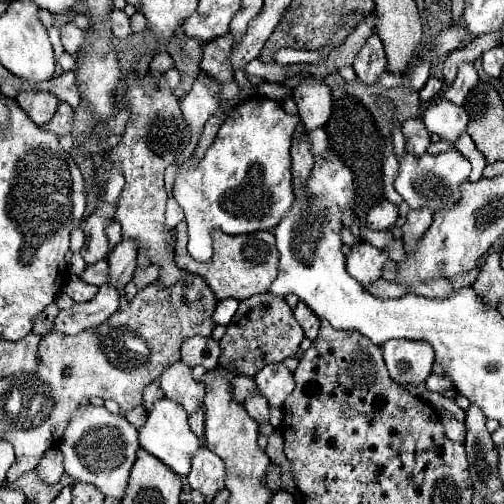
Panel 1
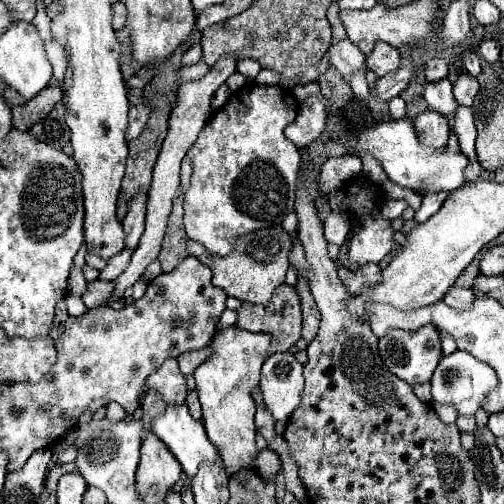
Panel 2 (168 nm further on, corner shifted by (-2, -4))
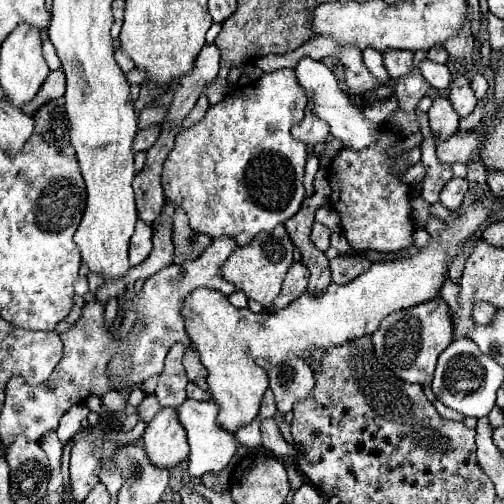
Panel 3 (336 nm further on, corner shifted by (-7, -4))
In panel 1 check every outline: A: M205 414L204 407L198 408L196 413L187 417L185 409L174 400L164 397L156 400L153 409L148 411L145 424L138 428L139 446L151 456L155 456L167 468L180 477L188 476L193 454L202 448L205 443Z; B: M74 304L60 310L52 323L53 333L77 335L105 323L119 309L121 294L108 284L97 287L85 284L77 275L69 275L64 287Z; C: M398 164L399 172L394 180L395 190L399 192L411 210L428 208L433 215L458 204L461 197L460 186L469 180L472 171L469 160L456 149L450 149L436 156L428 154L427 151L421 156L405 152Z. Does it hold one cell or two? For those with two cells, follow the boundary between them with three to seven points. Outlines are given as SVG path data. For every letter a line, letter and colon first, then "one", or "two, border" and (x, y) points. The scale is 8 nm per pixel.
A: two, border (188, 417), (187, 423), (190, 429), (204, 444)
B: two, border (99, 287), (91, 299), (75, 303)
C: one

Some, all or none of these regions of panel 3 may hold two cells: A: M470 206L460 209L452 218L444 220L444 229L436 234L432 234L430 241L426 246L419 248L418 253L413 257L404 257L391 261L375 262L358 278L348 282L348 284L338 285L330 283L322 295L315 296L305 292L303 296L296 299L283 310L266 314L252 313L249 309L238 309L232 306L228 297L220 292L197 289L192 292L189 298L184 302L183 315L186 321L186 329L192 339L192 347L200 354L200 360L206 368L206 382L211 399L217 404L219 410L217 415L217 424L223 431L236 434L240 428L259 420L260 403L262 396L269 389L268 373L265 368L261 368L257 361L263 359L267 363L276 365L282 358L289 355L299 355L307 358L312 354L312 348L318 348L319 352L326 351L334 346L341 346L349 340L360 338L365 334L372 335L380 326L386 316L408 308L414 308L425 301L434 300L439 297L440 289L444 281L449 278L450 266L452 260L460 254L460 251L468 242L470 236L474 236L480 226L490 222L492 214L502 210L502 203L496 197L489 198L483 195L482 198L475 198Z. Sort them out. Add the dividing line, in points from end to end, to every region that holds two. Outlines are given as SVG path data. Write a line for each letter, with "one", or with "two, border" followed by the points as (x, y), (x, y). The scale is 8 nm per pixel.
A: one

